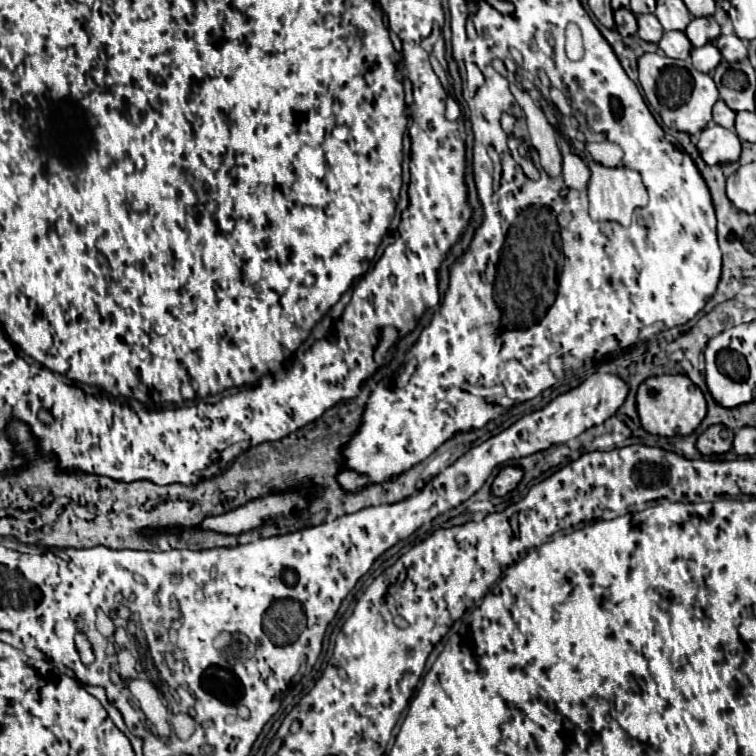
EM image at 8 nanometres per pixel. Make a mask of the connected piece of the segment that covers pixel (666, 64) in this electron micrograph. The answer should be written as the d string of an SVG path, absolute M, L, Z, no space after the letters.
M645 53L639 57L639 83L645 91L649 105L661 115L663 123L669 129L685 131L691 135L699 135L701 129L707 127L711 121L711 107L719 99L715 81L693 69L691 63L665 57L661 53Z

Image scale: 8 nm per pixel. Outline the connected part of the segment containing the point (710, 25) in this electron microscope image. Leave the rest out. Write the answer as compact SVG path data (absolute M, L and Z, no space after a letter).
M713 17L693 19L687 25L685 35L693 43L693 47L703 47L705 43L713 43L719 37L719 23Z

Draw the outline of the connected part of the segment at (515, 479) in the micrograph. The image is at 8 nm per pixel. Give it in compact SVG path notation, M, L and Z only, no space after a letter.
M503 467L499 471L499 475L495 477L491 489L499 497L507 495L509 491L513 491L517 487L517 483L521 481L521 477L523 477L523 469L519 469L519 467Z

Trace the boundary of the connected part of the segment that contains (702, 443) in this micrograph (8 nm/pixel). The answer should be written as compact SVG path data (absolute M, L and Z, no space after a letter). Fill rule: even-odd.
M711 425L697 439L697 449L703 455L721 455L727 453L733 445L733 431L725 425Z

